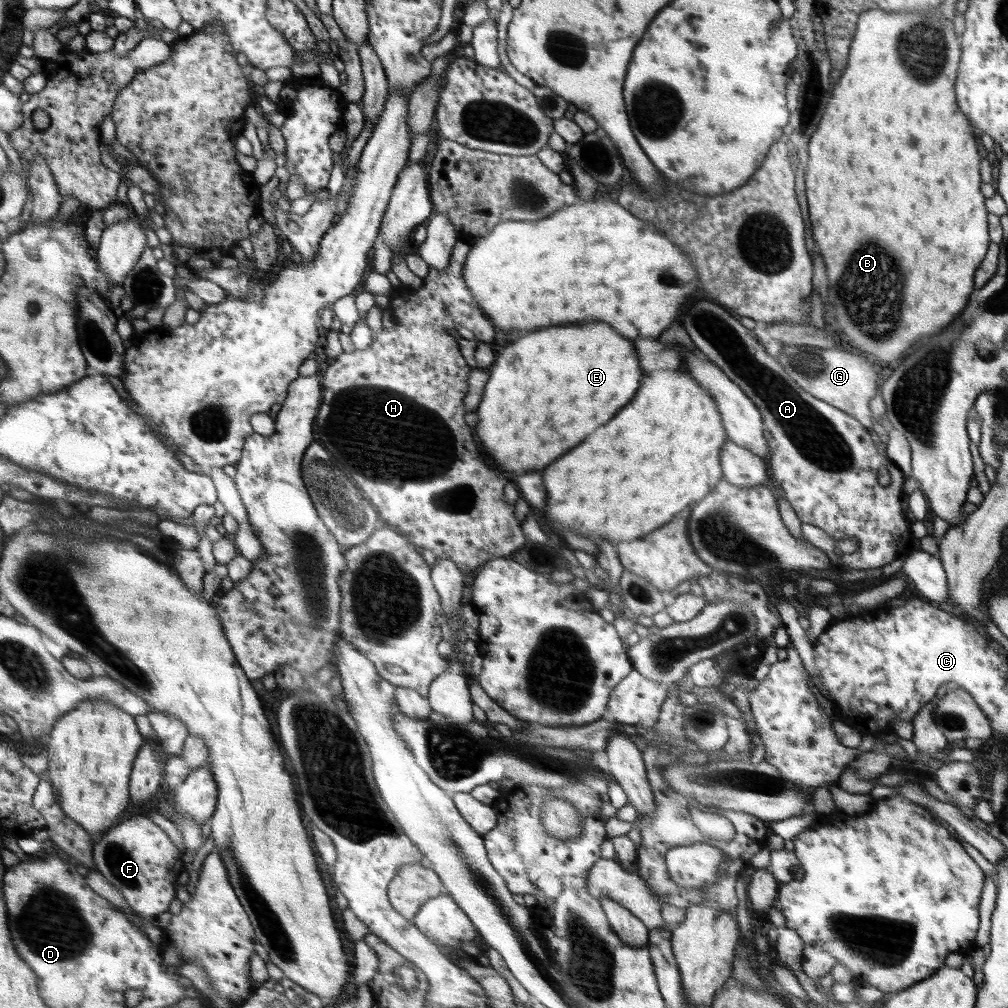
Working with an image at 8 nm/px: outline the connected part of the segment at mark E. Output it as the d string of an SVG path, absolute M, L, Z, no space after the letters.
M604 322L546 328L526 334L504 348L487 371L489 381L475 410L478 415L476 434L480 434L480 442L484 442L484 450L488 450L488 458L492 458L508 478L528 470L542 470L564 452L572 450L632 400L642 378L632 342L624 340Z

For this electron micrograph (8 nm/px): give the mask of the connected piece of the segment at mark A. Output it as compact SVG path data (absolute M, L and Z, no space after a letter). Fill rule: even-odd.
M708 298L694 299L692 306L688 307L685 316L681 318L681 323L696 348L702 351L708 360L716 363L716 366L719 366L763 413L770 439L774 441L768 464L771 466L776 482L785 492L785 499L790 502L801 522L822 528L835 541L846 540L846 538L857 540L858 550L854 554L837 552L848 571L864 572L880 569L896 559L913 553L915 537L910 531L912 522L902 511L900 503L905 496L903 484L906 478L898 466L894 465L887 456L879 453L878 446L871 439L868 429L859 420L851 414L846 414L839 407L816 398L815 395L804 390L795 379L788 378L789 374L786 374L780 366L782 363L764 352L764 348L754 338L752 329L740 326L740 322L734 320L726 312L726 308L722 310L714 301ZM883 466L886 466L891 476L887 486L880 485L877 479L878 469Z

